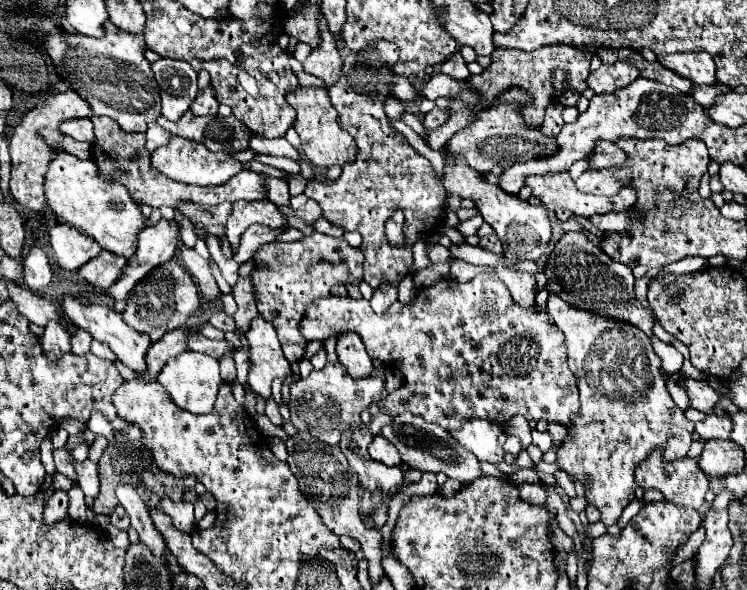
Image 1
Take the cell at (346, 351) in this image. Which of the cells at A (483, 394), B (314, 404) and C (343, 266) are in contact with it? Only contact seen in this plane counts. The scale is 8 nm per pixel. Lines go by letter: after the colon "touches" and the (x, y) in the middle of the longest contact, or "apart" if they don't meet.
A: touches (360, 339)
B: touches (349, 373)
C: apart

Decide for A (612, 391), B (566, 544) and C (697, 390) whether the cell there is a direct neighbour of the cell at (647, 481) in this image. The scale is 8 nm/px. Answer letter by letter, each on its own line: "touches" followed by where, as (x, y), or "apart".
A: touches (660, 459)
B: apart
C: apart

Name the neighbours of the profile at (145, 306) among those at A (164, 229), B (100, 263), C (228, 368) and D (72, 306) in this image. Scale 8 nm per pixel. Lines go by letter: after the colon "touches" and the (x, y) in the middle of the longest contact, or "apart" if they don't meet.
A: touches (147, 273)
B: apart
C: apart
D: touches (136, 328)

